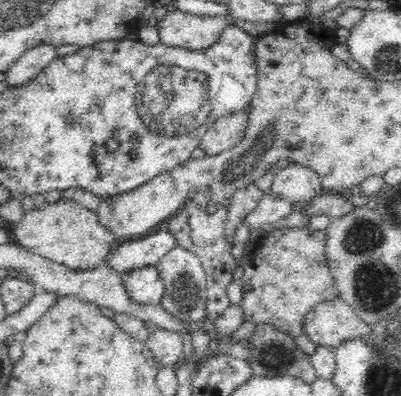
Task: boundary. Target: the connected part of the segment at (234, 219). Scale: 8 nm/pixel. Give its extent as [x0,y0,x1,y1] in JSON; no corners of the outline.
[225,183,266,244]

